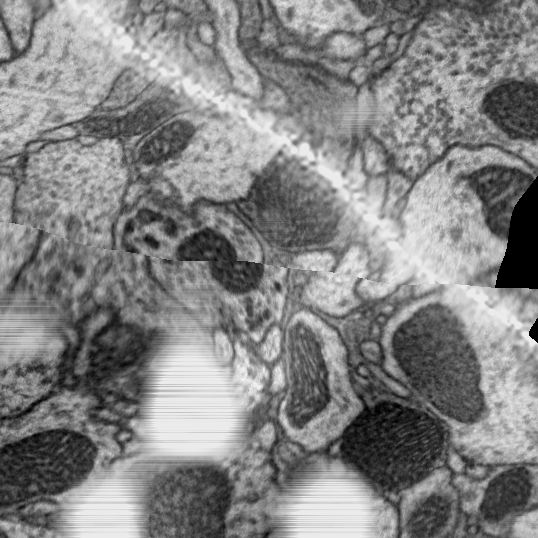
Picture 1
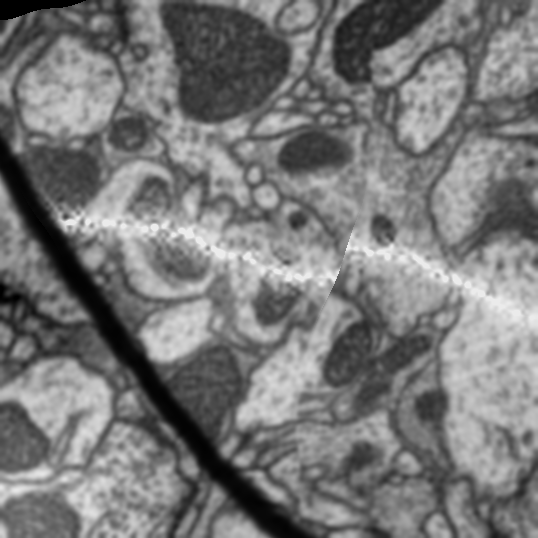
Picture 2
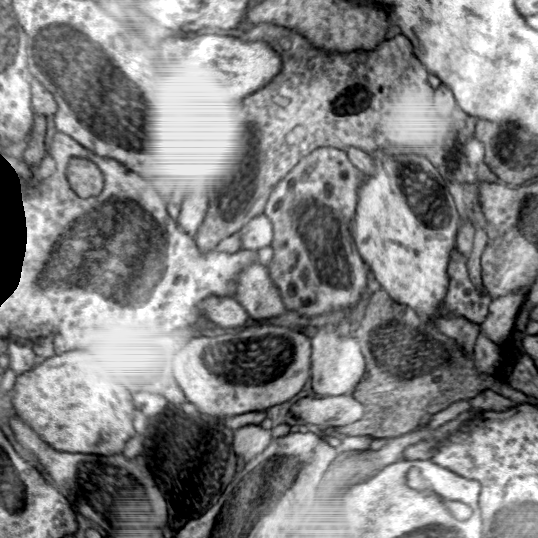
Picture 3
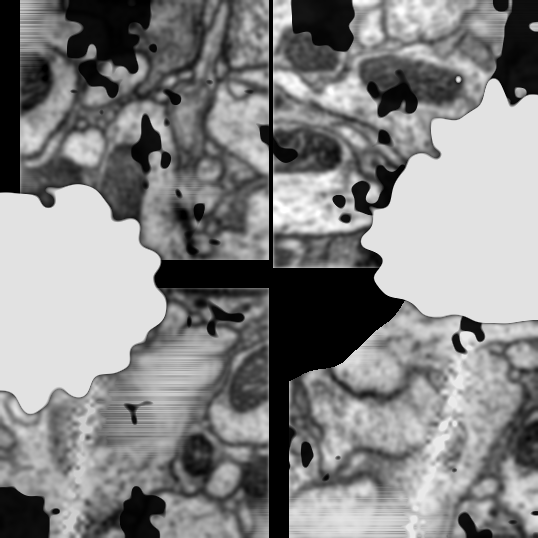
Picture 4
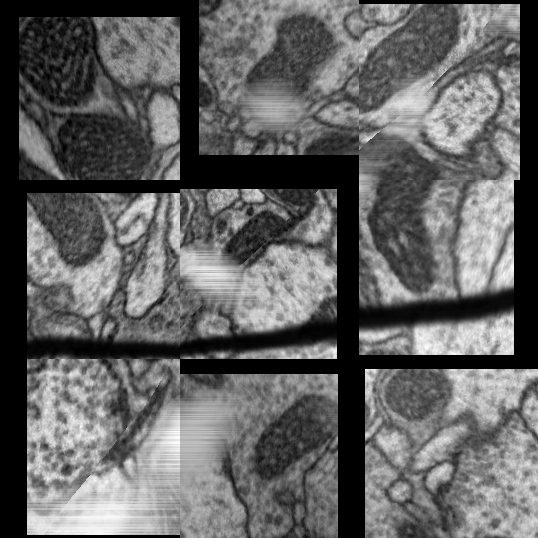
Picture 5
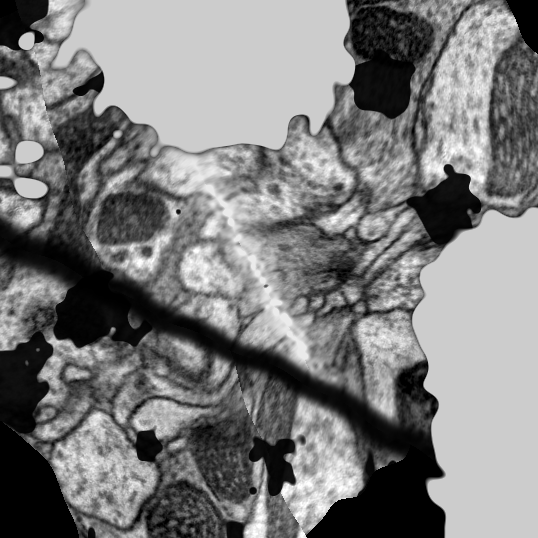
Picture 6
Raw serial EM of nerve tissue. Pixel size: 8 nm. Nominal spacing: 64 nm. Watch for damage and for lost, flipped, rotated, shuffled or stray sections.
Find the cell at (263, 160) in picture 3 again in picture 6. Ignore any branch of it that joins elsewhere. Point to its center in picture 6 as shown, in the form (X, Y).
(70, 146)

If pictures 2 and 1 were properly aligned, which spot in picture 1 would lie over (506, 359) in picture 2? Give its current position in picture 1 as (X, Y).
(39, 85)

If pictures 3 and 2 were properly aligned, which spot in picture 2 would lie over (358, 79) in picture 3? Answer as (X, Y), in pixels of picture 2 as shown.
(404, 233)

